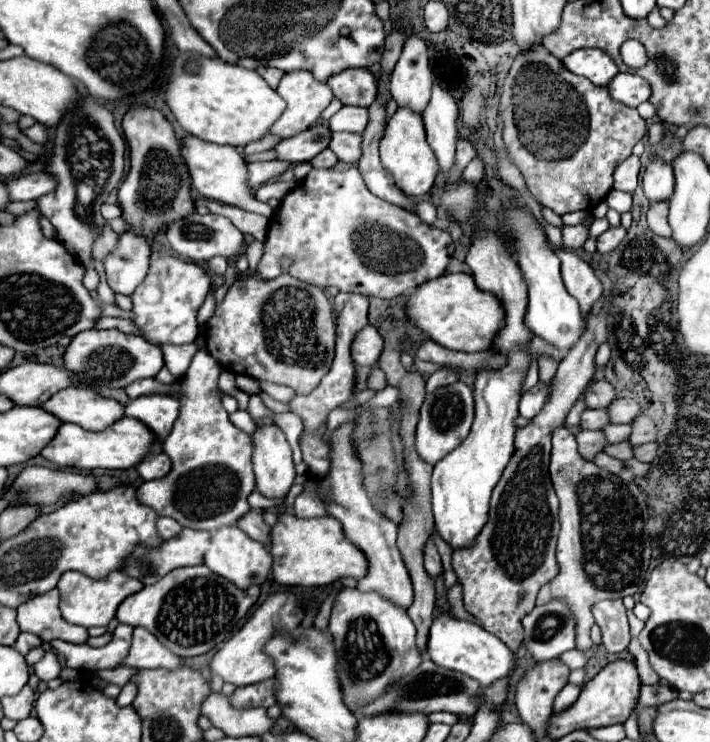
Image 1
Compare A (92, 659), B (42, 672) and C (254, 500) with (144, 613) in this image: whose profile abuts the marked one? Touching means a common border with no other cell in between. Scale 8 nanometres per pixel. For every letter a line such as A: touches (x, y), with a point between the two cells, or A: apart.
A: touches (127, 623)
B: apart
C: apart

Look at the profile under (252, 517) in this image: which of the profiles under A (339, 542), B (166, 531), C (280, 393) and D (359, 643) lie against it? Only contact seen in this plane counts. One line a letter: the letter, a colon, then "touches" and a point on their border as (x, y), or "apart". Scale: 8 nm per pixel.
A: touches (270, 537)
B: apart
C: apart
D: apart

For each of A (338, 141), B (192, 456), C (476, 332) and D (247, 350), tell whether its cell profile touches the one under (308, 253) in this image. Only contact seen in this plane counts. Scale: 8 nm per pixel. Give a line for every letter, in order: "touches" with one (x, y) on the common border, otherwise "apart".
A: touches (348, 165)
B: apart
C: touches (425, 282)
D: touches (293, 277)

